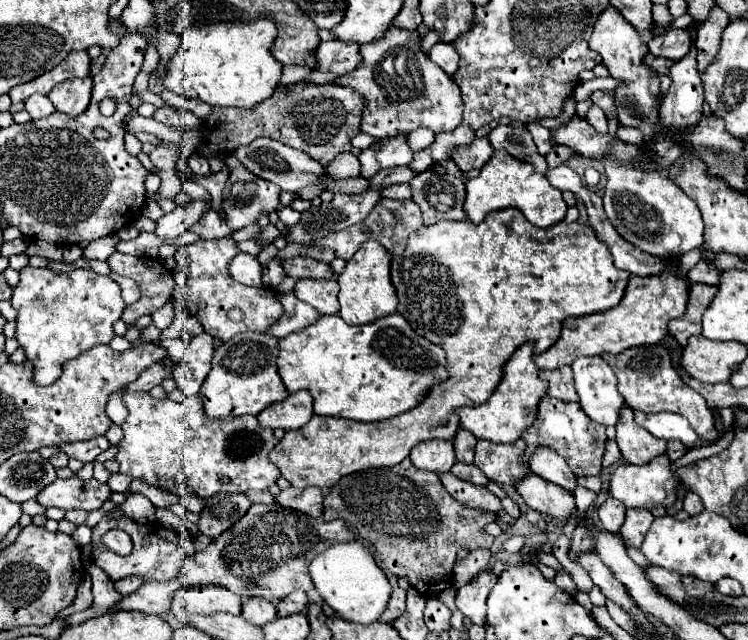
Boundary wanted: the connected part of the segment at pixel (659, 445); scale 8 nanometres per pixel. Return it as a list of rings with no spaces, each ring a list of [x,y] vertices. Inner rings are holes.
[[[623,407],[621,421],[617,423],[617,445],[623,459],[631,465],[647,465],[653,457],[663,455],[667,449],[665,439],[655,439],[635,423],[629,407]]]

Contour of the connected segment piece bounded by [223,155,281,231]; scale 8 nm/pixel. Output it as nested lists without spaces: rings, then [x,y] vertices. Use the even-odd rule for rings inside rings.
[[[235,155],[227,157],[227,165],[231,167],[231,177],[225,183],[223,193],[243,193],[239,199],[223,201],[225,219],[233,231],[257,222],[261,209],[269,215],[269,212],[279,208],[281,189],[275,183],[251,175]]]

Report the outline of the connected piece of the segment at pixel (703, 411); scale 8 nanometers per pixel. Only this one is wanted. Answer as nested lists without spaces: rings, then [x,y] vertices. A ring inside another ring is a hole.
[[[663,343],[631,347],[619,355],[603,353],[601,357],[607,359],[609,367],[615,371],[615,375],[619,379],[619,393],[625,397],[625,403],[631,409],[639,409],[645,413],[659,413],[659,411],[679,413],[691,423],[691,427],[695,429],[695,433],[701,439],[705,439],[709,443],[719,439],[719,433],[713,427],[713,413],[709,411],[705,399],[697,391],[693,391],[691,387],[687,387],[683,383],[683,379],[671,365],[669,349]]]

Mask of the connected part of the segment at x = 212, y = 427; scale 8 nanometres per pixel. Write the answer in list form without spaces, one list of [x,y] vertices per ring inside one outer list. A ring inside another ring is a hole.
[[[129,391],[125,403],[129,417],[121,425],[125,439],[119,445],[115,461],[121,467],[119,471],[133,479],[141,477],[163,491],[177,495],[193,493],[201,499],[217,491],[267,491],[279,479],[279,469],[267,459],[277,445],[277,437],[271,429],[263,429],[253,415],[211,419],[205,415],[199,395],[173,403],[169,399],[153,399],[145,391]],[[221,477],[229,477],[229,483],[221,483]]]

